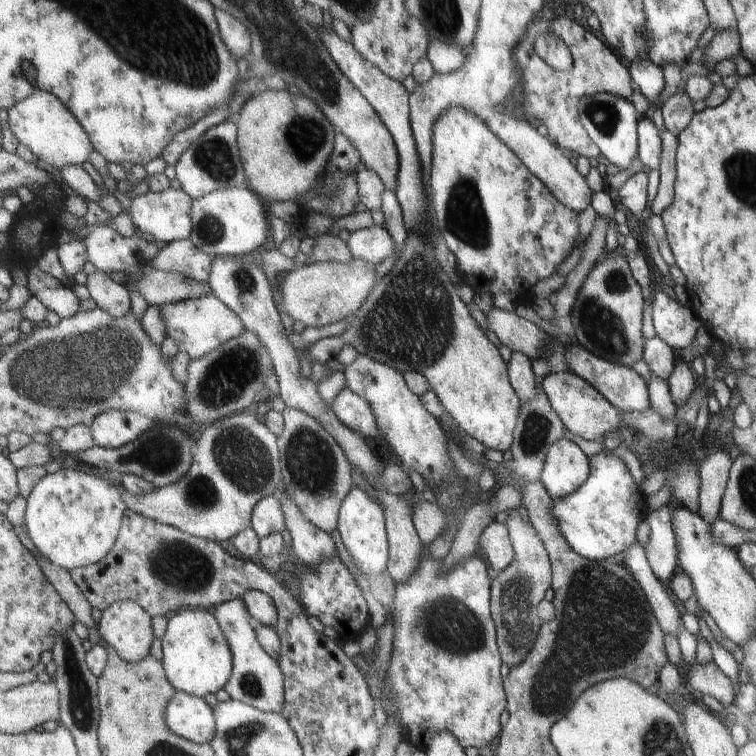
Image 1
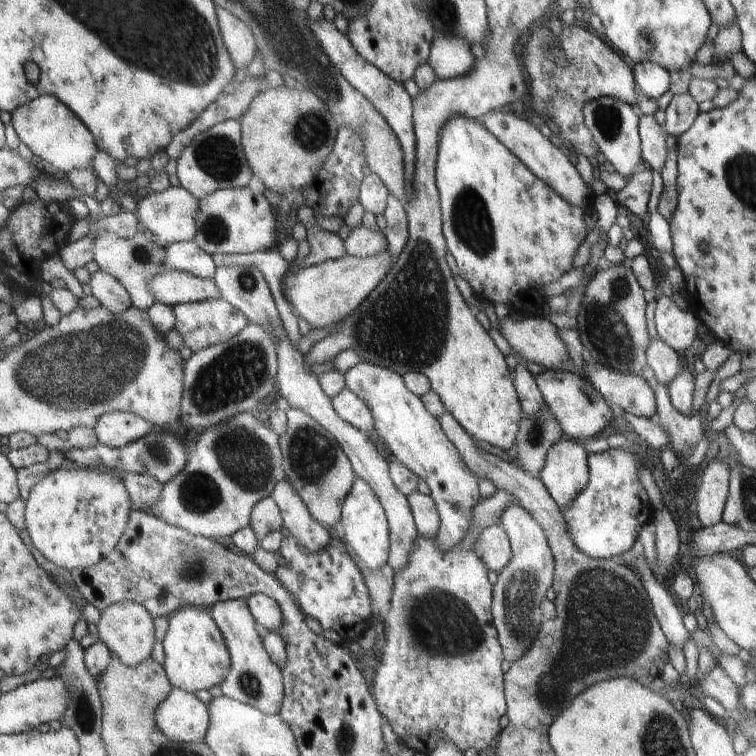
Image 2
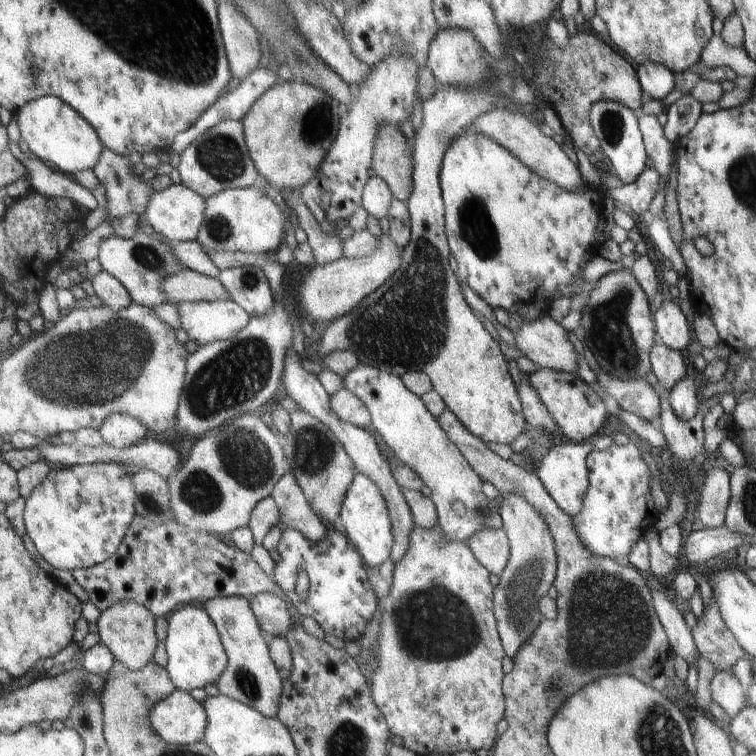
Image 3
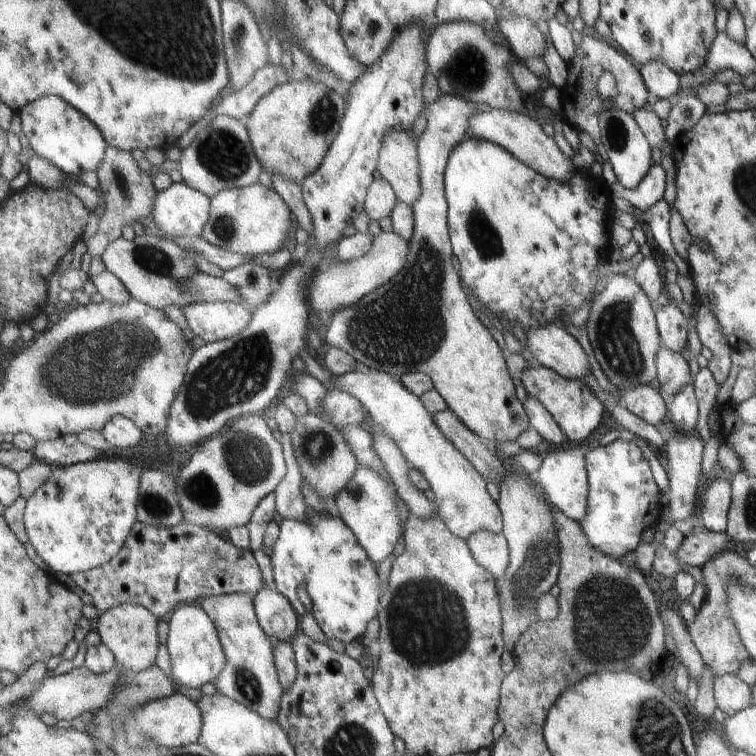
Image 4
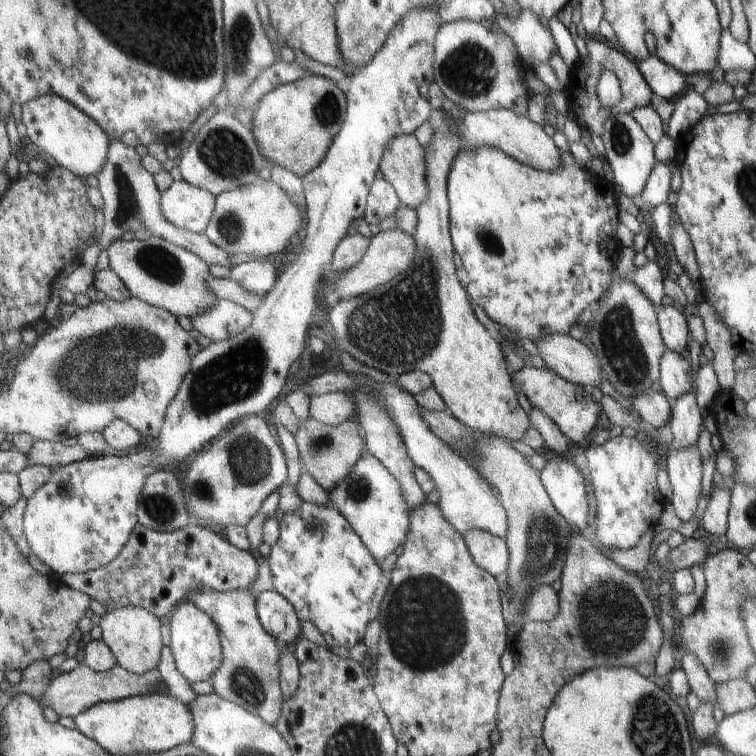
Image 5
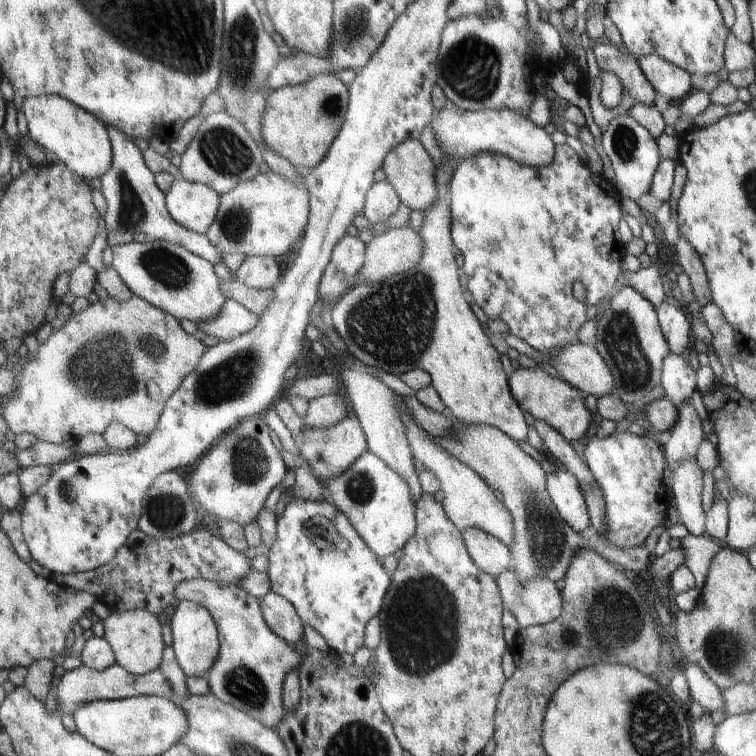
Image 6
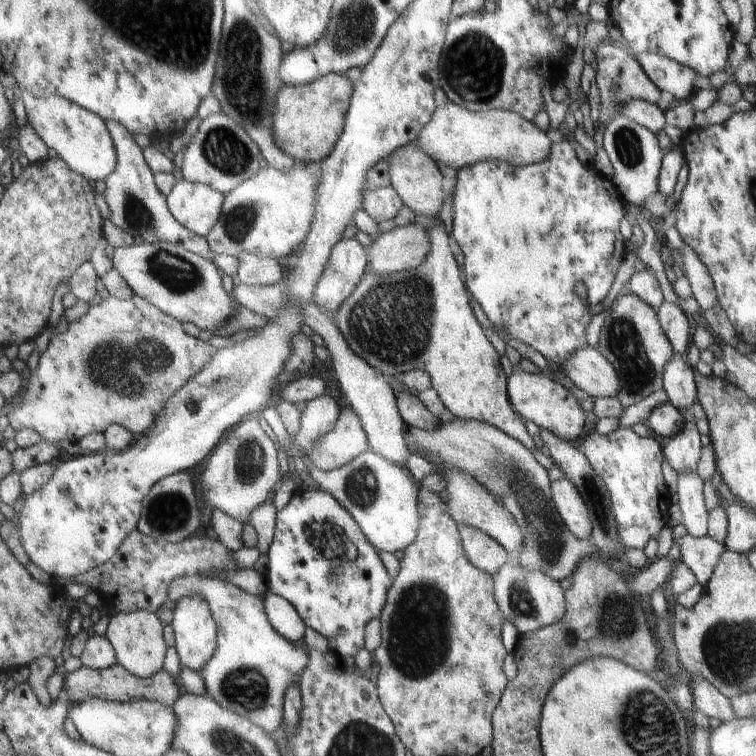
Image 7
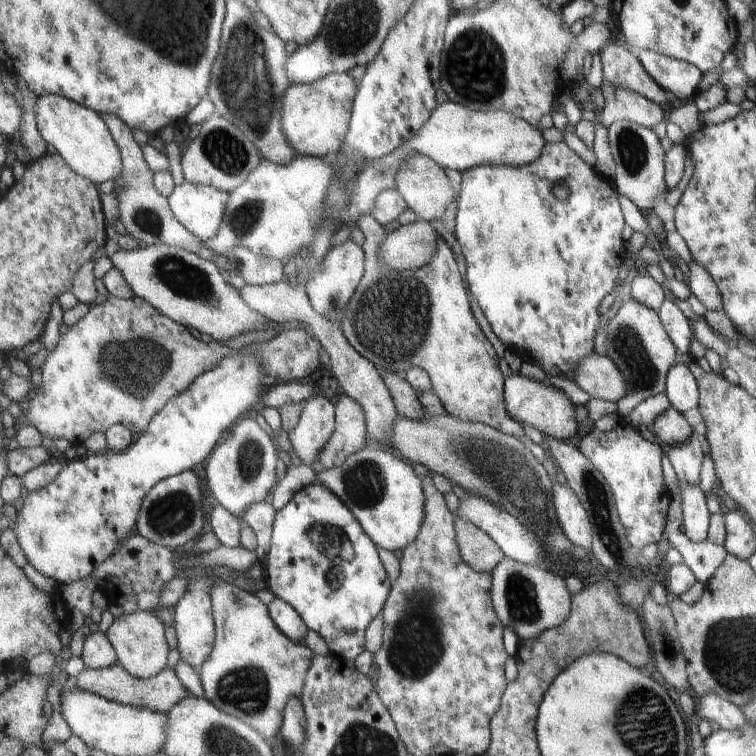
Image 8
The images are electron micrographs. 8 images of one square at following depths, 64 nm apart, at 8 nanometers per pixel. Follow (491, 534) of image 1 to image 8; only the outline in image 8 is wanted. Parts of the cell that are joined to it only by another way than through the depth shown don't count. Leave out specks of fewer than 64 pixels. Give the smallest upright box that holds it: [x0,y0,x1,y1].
[456,517,505,574]

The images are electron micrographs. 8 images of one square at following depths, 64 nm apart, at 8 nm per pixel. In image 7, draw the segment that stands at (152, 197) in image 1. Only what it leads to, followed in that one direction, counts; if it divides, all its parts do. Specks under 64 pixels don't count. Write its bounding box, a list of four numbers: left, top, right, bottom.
[167,178,225,237]

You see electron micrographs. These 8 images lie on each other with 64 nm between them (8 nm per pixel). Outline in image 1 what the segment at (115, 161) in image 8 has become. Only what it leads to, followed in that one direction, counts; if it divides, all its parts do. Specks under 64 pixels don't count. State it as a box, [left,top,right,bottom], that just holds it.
[7,90,95,169]

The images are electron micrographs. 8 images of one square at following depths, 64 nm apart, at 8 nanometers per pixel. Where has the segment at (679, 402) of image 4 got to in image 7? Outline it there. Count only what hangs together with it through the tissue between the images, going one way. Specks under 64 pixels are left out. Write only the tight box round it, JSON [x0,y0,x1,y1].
[662,420,702,474]

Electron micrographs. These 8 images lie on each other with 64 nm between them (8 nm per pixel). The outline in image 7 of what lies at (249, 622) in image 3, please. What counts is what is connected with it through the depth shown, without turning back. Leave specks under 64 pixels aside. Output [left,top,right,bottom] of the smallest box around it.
[169,576,309,736]

